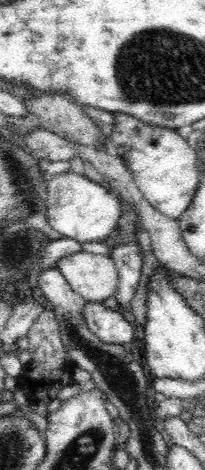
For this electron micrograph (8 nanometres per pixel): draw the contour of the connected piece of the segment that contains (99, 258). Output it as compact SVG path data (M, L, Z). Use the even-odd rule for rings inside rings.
M82 250L60 258L55 266L87 302L103 303L118 290L116 263L109 255Z

